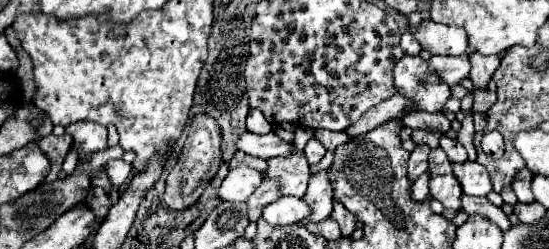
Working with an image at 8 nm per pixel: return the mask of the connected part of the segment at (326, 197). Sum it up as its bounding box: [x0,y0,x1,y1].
[299,170,333,226]

